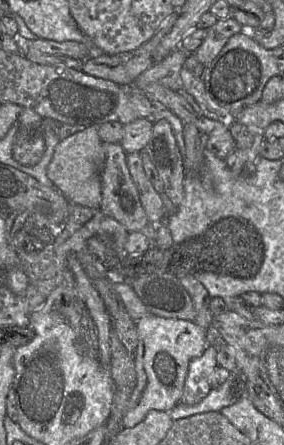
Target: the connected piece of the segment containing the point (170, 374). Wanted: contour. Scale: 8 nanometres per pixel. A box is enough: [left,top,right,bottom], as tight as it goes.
[123,313,208,427]

